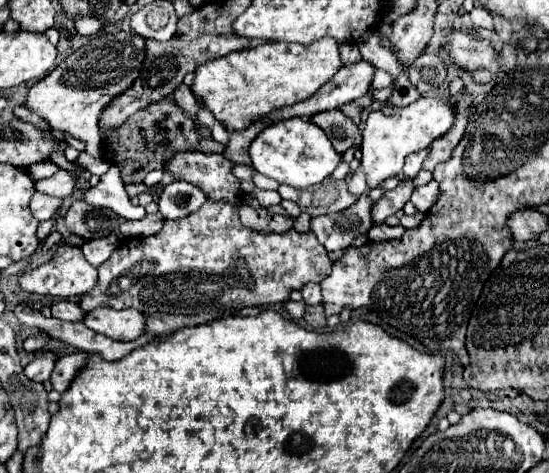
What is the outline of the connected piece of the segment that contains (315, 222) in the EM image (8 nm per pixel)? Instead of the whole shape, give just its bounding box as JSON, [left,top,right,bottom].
[311,194,371,252]

